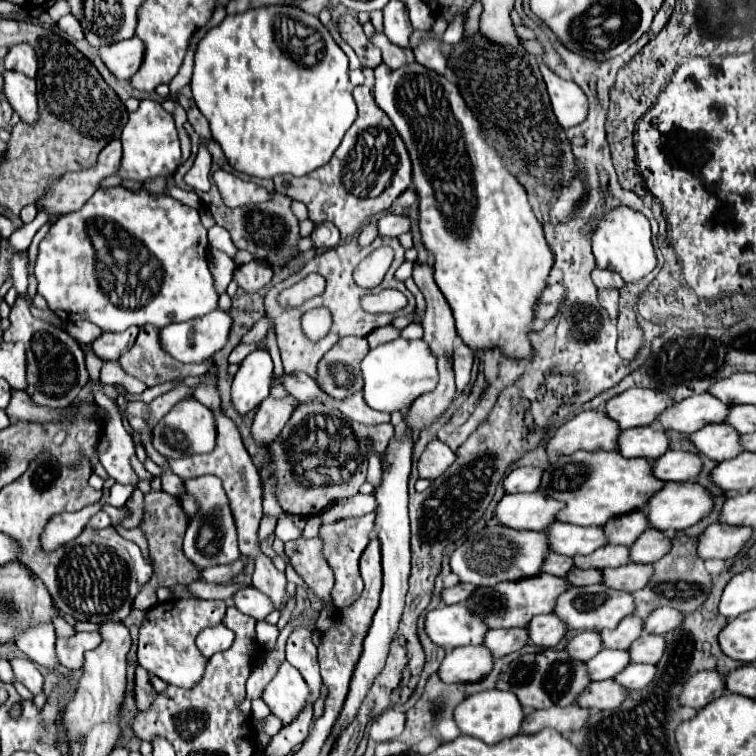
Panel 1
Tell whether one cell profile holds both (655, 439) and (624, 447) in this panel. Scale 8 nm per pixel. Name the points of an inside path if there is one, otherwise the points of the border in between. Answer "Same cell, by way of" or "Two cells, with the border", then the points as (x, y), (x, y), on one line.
Same cell, by way of (641, 444)

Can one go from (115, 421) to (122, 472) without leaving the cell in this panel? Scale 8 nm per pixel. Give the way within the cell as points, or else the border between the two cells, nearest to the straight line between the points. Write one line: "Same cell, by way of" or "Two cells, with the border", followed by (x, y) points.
Same cell, by way of (118, 447)

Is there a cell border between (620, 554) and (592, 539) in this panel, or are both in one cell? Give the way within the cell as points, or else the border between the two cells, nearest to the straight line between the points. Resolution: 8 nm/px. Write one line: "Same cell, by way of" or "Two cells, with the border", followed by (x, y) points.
Two cells, with the border (574, 557), (578, 555), (592, 554), (595, 550), (603, 548), (603, 546), (609, 544)

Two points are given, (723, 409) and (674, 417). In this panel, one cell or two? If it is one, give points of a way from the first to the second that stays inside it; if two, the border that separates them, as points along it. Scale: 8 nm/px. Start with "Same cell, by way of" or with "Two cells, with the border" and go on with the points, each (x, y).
Same cell, by way of (699, 413)

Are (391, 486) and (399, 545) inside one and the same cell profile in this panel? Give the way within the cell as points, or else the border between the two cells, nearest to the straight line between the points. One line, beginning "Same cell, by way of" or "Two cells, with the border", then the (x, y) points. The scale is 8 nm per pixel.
Same cell, by way of (390, 516)

